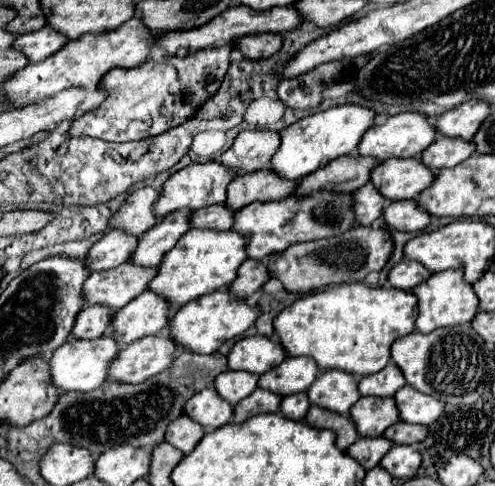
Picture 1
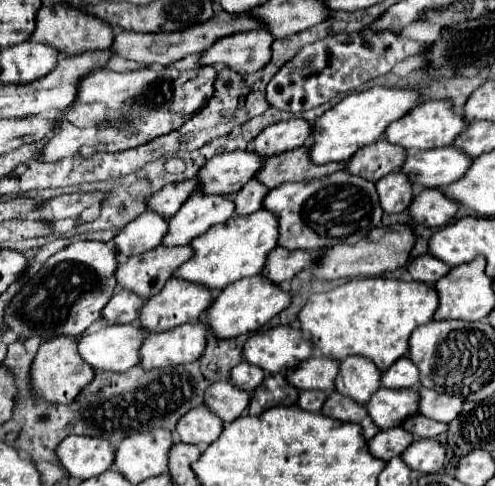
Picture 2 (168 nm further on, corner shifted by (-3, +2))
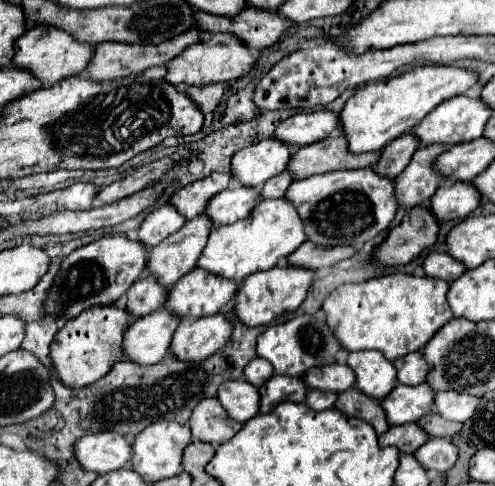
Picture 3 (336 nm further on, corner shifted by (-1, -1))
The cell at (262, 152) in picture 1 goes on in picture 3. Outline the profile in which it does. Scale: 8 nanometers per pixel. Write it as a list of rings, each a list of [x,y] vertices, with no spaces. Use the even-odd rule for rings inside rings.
[[[319,110],[319,112],[299,112],[291,118],[283,120],[273,138],[287,144],[287,146],[307,146],[317,140],[323,140],[339,130],[339,120],[335,112]]]

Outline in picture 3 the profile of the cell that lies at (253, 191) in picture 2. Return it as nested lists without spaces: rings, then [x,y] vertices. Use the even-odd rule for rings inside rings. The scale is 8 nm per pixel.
[[[281,172],[279,176],[273,176],[269,178],[261,192],[259,192],[259,200],[269,200],[269,198],[281,198],[287,190],[287,186],[293,182],[293,178],[289,176],[289,172]]]

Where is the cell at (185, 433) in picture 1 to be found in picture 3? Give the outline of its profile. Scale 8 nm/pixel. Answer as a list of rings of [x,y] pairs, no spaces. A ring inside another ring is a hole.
[[[217,398],[201,400],[189,418],[189,426],[193,440],[209,442],[213,446],[227,442],[235,436],[237,430],[241,430],[241,424],[229,420],[227,412],[221,408]]]

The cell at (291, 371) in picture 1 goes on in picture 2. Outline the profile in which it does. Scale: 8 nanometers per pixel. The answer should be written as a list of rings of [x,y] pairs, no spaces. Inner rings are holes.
[[[311,357],[287,371],[287,381],[303,391],[303,389],[321,389],[329,391],[335,387],[335,377],[339,373],[339,361],[329,357]]]

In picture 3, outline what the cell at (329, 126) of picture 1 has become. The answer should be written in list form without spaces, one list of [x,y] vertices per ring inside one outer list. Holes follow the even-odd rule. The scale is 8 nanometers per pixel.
[[[429,64],[415,66],[413,70],[383,82],[361,86],[339,112],[339,126],[343,136],[347,138],[347,150],[351,154],[381,150],[385,144],[389,144],[403,132],[409,132],[413,124],[425,118],[437,104],[463,94],[475,82],[477,74],[471,70]]]

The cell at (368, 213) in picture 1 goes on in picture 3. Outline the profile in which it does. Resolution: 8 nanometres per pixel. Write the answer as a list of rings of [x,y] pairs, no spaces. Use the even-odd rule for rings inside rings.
[[[433,144],[433,148],[419,148],[413,154],[409,166],[393,180],[399,206],[413,208],[429,204],[429,196],[433,196],[437,184],[443,182],[443,178],[431,170],[431,164],[435,156],[439,156],[443,150],[445,146]]]

